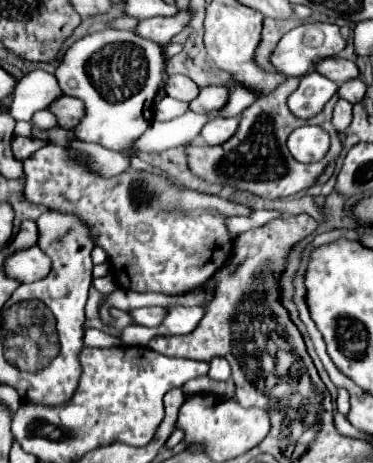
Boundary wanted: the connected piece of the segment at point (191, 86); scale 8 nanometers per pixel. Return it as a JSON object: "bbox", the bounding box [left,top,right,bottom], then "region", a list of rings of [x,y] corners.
{"bbox":[165,75,199,103],"region":[[[173,75],[165,79],[165,89],[167,95],[177,99],[177,101],[185,101],[189,103],[191,99],[195,99],[199,95],[199,87],[185,75]]]}

